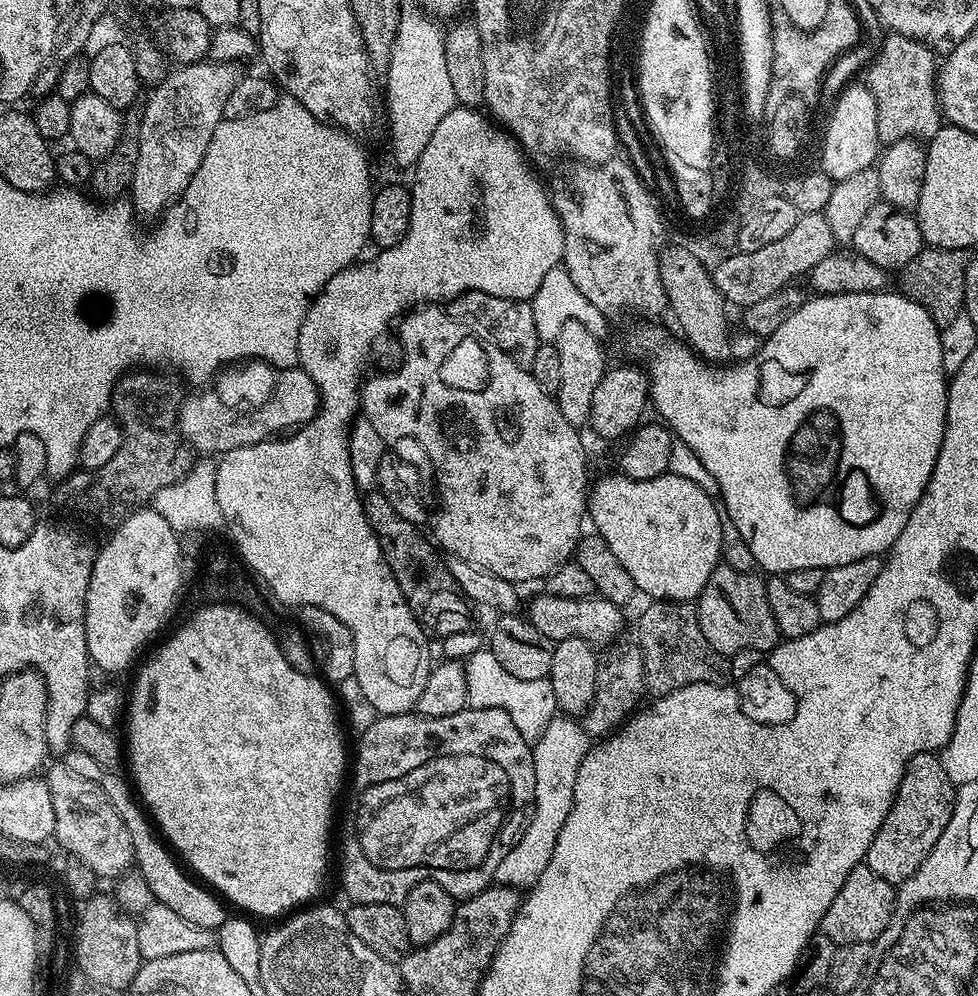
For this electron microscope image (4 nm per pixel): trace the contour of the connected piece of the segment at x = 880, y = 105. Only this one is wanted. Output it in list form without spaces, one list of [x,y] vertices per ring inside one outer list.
[[[888,34],[880,53],[875,53],[874,59],[868,64],[866,86],[876,103],[878,110],[878,134],[881,145],[887,146],[899,140],[919,140],[927,142],[938,134],[942,127],[942,113],[938,99],[938,56],[931,52],[929,45],[923,40],[912,40],[909,36]]]

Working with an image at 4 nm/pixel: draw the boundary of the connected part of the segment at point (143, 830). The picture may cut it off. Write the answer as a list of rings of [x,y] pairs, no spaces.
[[[73,748],[63,753],[60,760],[61,763],[64,763],[77,775],[81,775],[82,778],[97,782],[102,790],[105,791],[110,802],[113,803],[119,817],[126,824],[126,830],[130,830],[130,842],[132,843],[135,867],[146,878],[155,903],[170,906],[170,910],[175,910],[180,917],[187,918],[190,922],[197,924],[197,926],[206,926],[213,930],[219,930],[224,921],[229,919],[230,912],[227,912],[229,909],[222,903],[219,895],[213,894],[203,883],[197,882],[181,867],[177,857],[170,851],[169,845],[158,835],[153,821],[146,815],[145,809],[142,807],[141,801],[134,795],[129,781],[126,778],[125,781],[120,776],[121,773],[98,766],[98,762],[95,762],[94,758]]]

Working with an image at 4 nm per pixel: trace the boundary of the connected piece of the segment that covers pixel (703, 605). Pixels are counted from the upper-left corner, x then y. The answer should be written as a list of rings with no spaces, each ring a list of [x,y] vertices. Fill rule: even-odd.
[[[721,562],[716,565],[714,574],[706,578],[706,586],[695,601],[696,617],[702,626],[702,634],[706,642],[710,642],[712,649],[725,658],[732,657],[738,650],[758,650],[762,654],[768,654],[782,639],[778,626],[774,622],[774,614],[770,614],[770,602],[766,602],[764,580],[756,575],[755,571],[739,572]]]

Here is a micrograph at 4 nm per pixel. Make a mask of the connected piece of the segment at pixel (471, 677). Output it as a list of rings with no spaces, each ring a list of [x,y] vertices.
[[[481,650],[469,656],[464,664],[466,674],[467,707],[470,708],[497,708],[506,710],[510,718],[514,718],[514,726],[518,726],[518,734],[530,742],[540,739],[546,726],[558,715],[554,690],[551,679],[527,680],[514,678],[502,667],[502,662],[494,658],[491,650]]]

